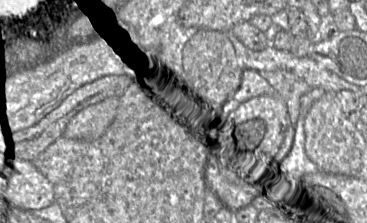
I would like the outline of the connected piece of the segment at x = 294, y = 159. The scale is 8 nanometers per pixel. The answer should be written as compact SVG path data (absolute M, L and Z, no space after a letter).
M299 113L290 154L277 173L284 182L285 192L297 198L297 201L298 188L303 178L308 174L321 171L306 153L304 124L305 116Z

